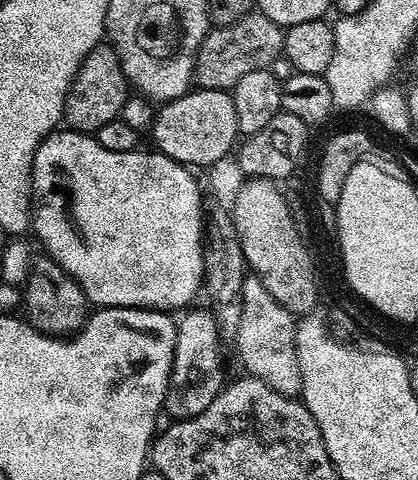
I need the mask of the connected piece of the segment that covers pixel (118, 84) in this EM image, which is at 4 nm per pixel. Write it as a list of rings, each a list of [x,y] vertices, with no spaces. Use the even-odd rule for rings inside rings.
[[[99,46],[82,62],[64,96],[63,123],[73,132],[95,134],[106,122],[117,119],[130,95],[130,85],[111,46]]]

